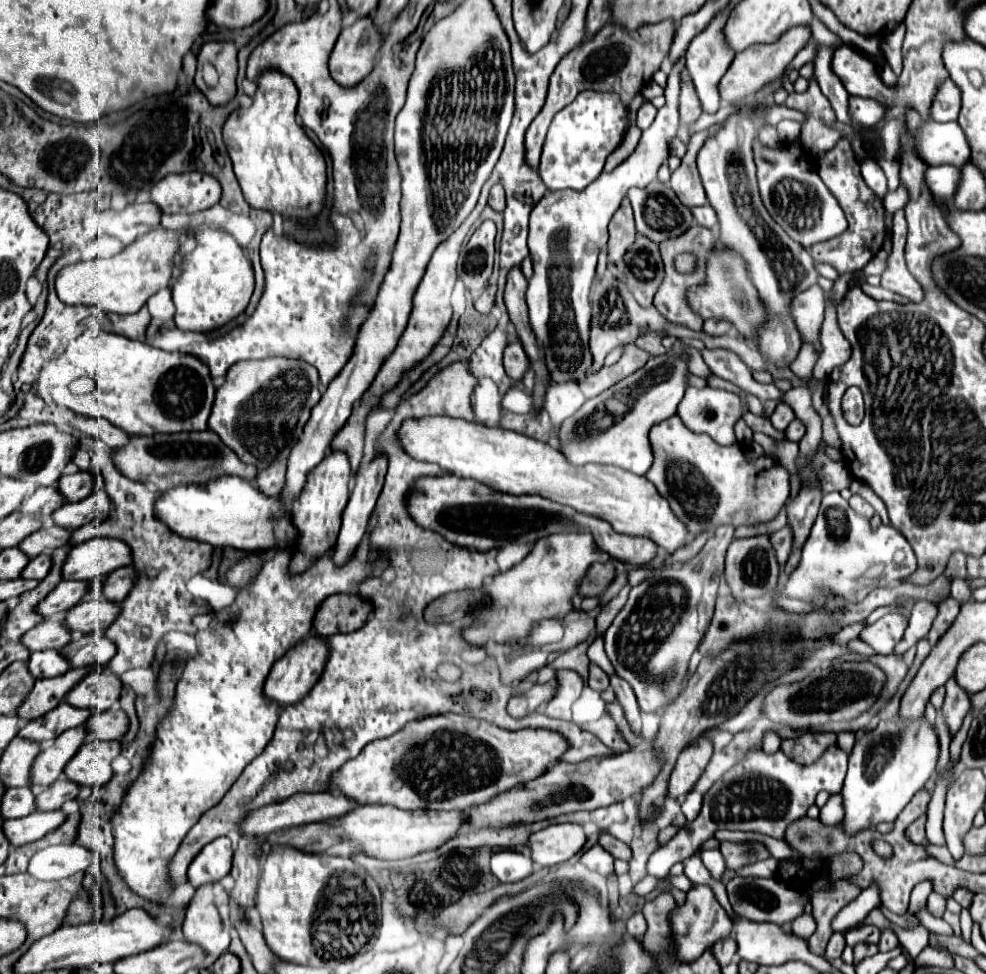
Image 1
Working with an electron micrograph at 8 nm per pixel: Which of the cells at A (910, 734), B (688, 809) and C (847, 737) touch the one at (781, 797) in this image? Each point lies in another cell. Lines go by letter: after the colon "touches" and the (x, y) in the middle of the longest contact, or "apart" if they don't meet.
A: touches (846, 772)
B: touches (700, 810)
C: touches (841, 748)

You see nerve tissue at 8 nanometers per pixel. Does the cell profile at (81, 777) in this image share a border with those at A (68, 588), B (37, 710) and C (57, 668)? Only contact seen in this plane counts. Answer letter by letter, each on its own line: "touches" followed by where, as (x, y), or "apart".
A: apart
B: apart
C: apart

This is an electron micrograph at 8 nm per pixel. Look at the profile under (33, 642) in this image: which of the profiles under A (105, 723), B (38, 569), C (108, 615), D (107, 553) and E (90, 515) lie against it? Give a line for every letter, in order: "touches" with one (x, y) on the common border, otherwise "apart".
A: apart
B: apart
C: touches (66, 623)
D: apart
E: apart

